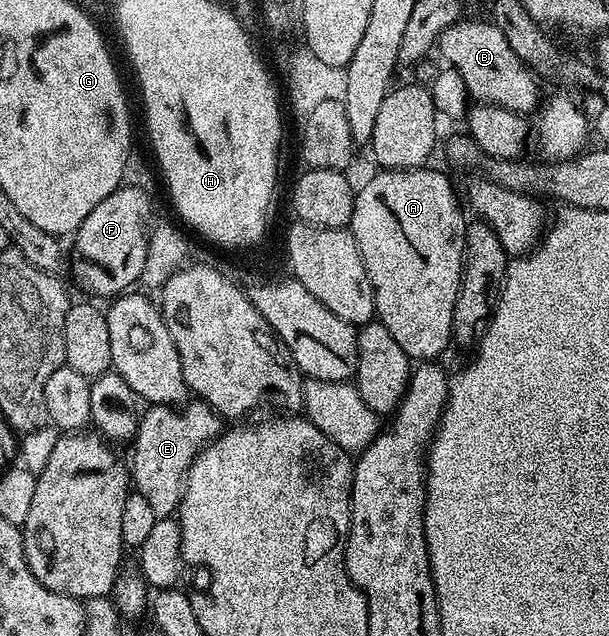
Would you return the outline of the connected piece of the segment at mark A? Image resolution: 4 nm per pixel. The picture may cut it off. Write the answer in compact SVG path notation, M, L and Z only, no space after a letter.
M417 168L414 170L385 170L381 169L364 187L355 191L356 203L352 213L352 225L350 233L358 244L360 255L364 261L364 267L368 273L368 279L372 285L372 295L376 301L375 317L384 325L386 332L398 340L398 348L406 352L412 360L436 360L441 356L447 346L452 342L452 317L454 316L454 300L458 296L460 287L460 273L464 270L464 227L466 217L460 211L460 202L456 199L456 190L452 182L440 170L428 170L429 168Z

